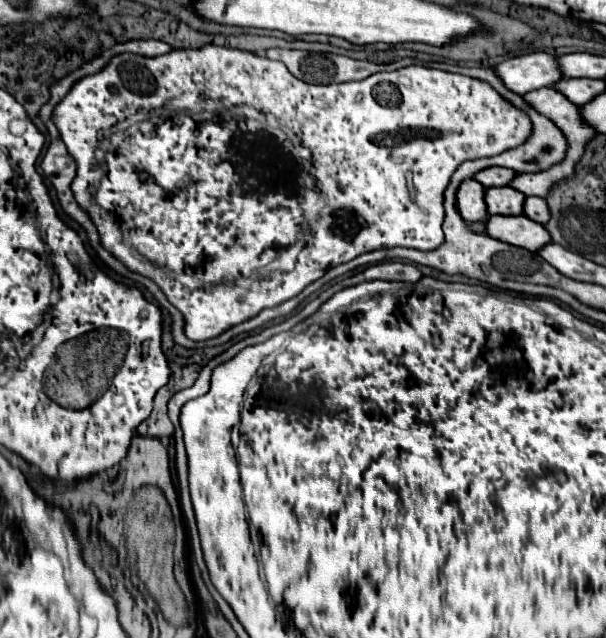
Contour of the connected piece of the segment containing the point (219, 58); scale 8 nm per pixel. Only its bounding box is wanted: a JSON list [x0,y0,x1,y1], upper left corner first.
[53,45,531,341]

